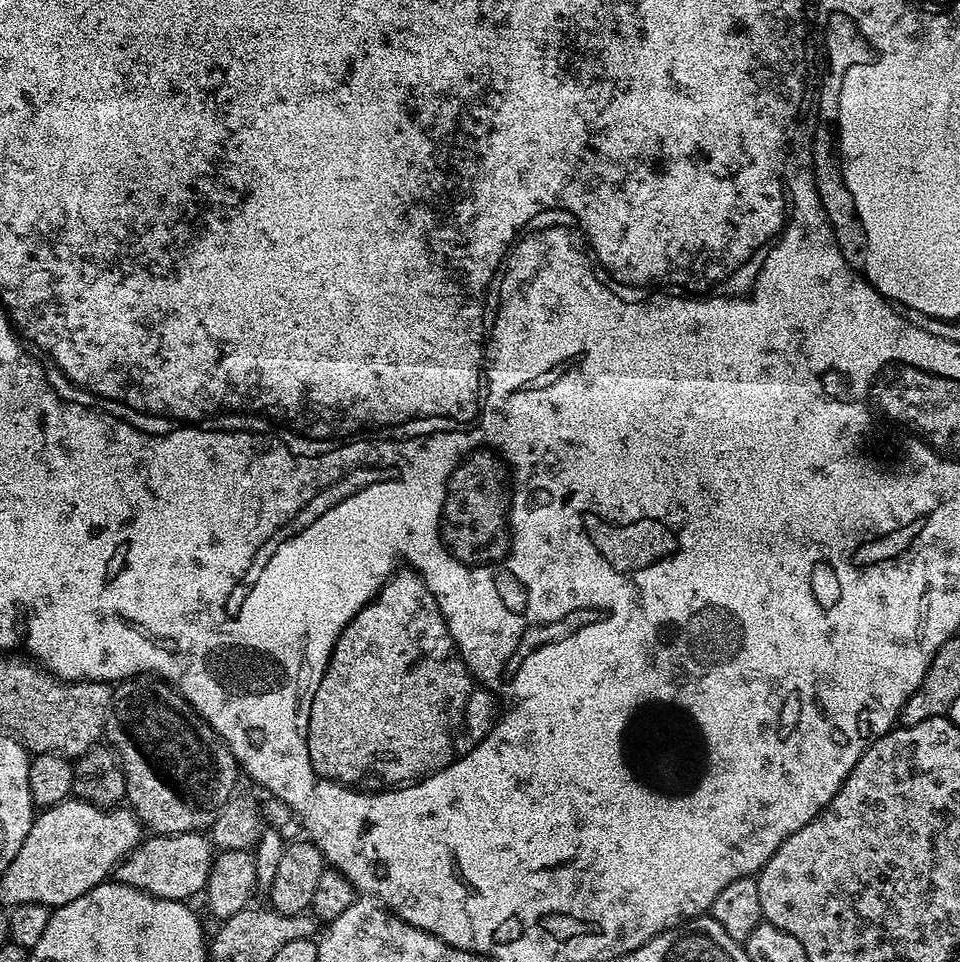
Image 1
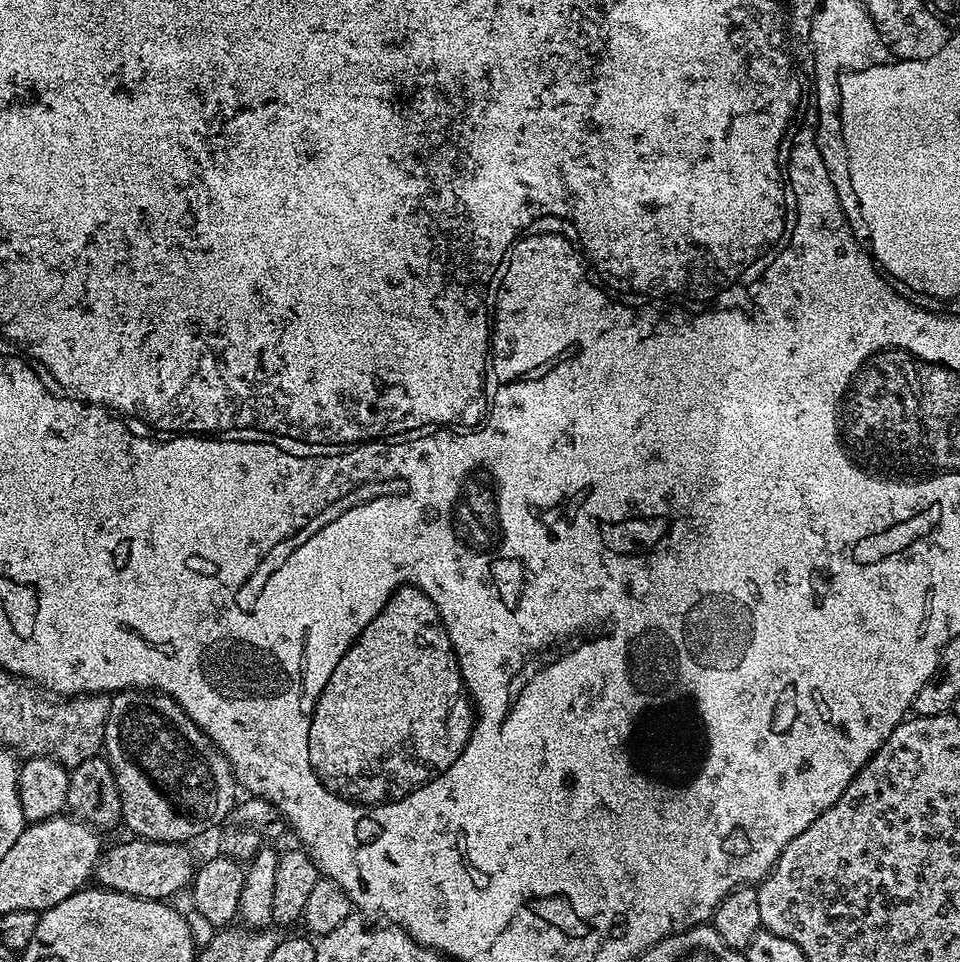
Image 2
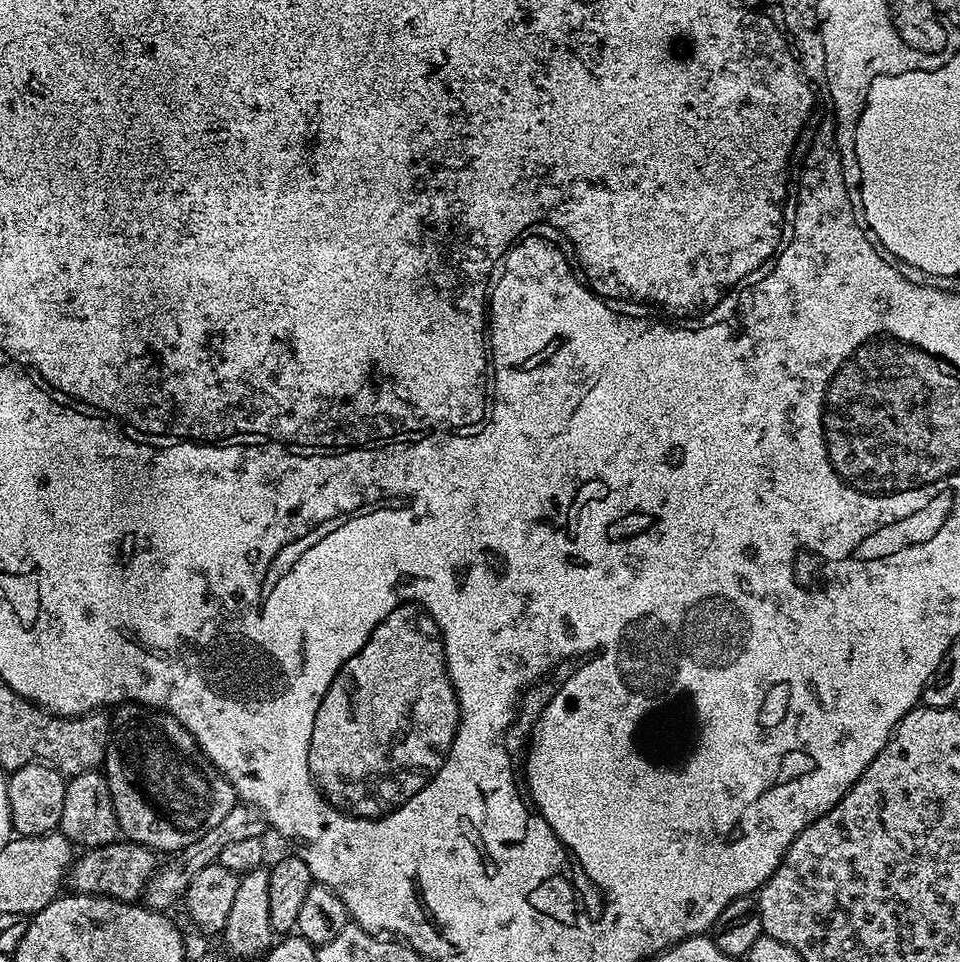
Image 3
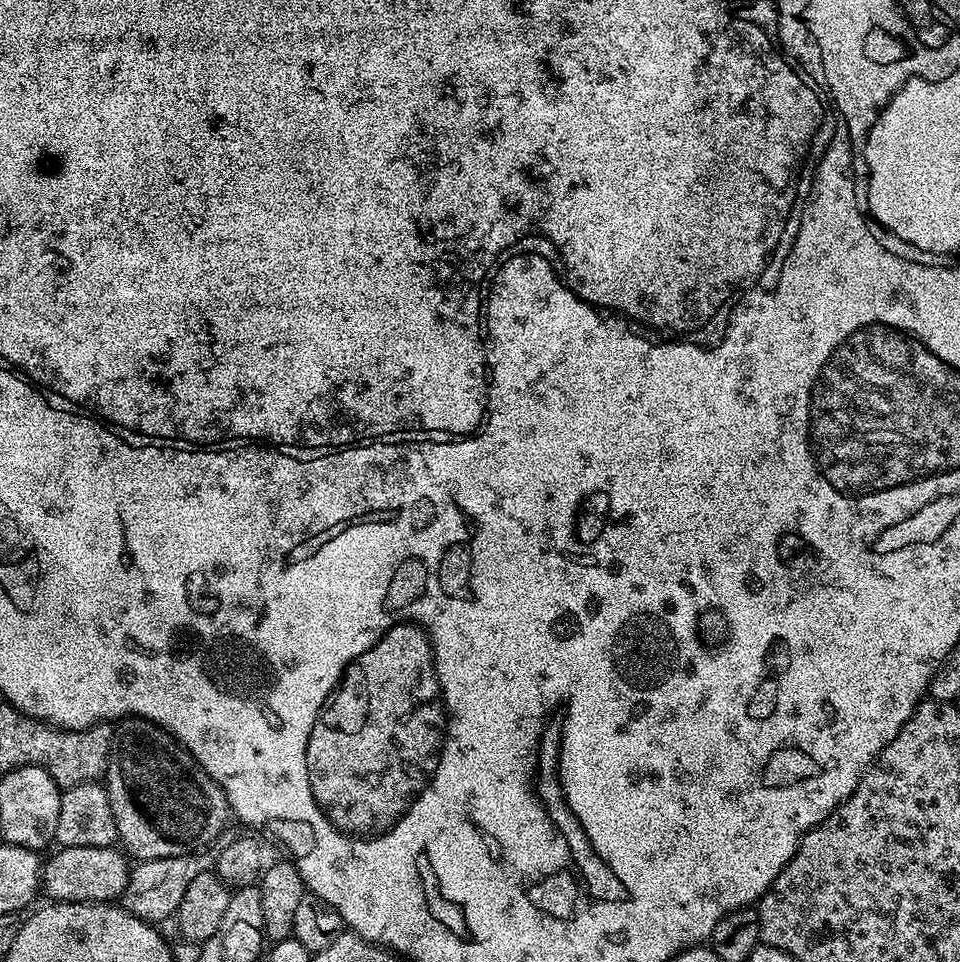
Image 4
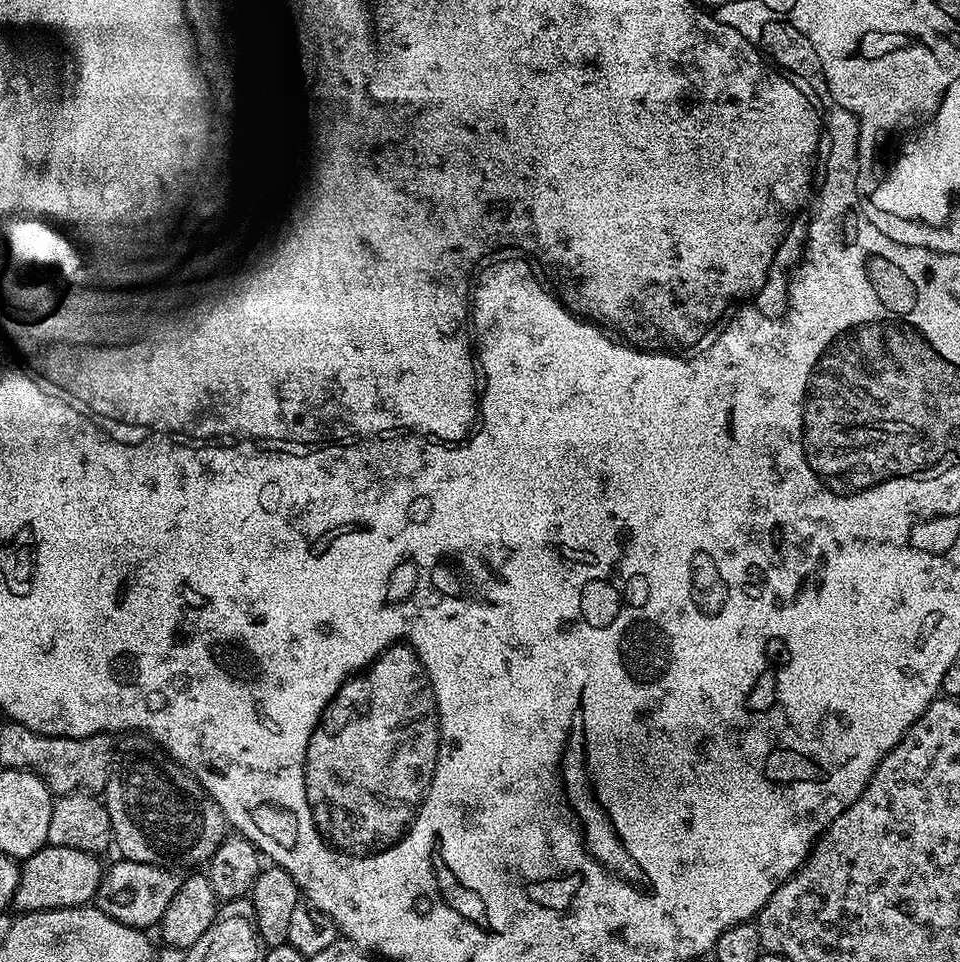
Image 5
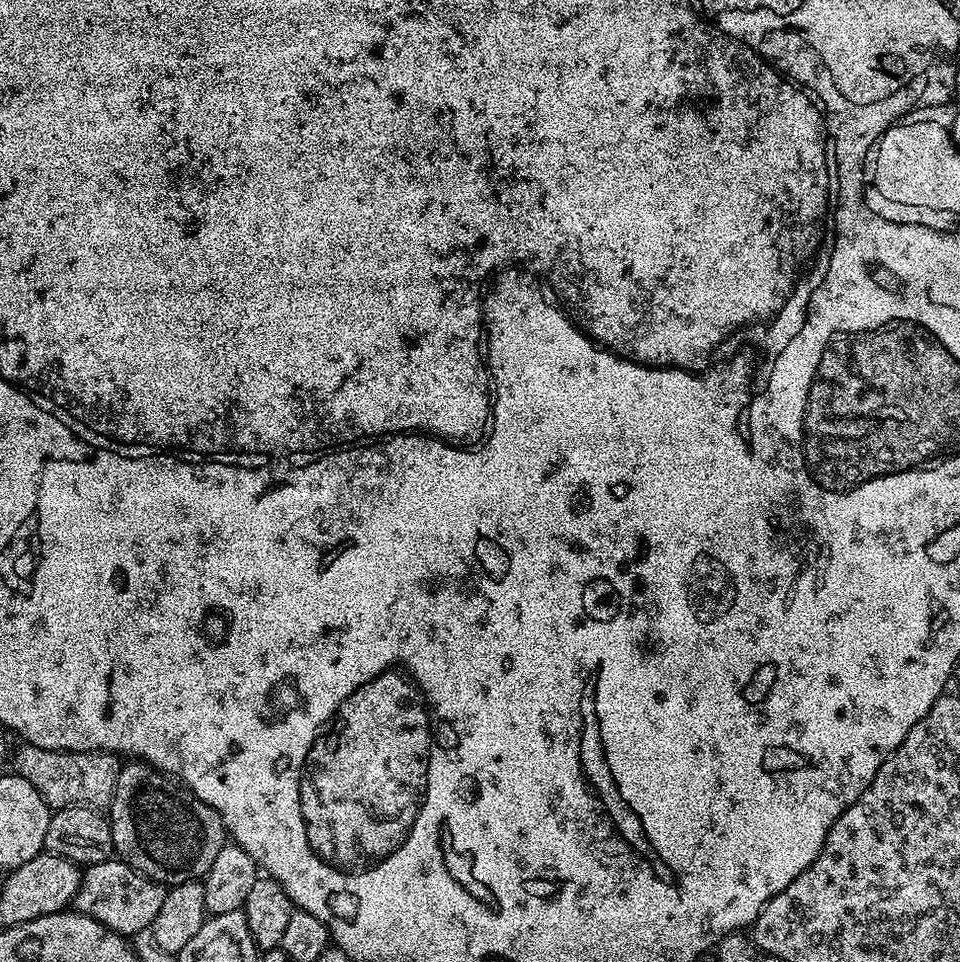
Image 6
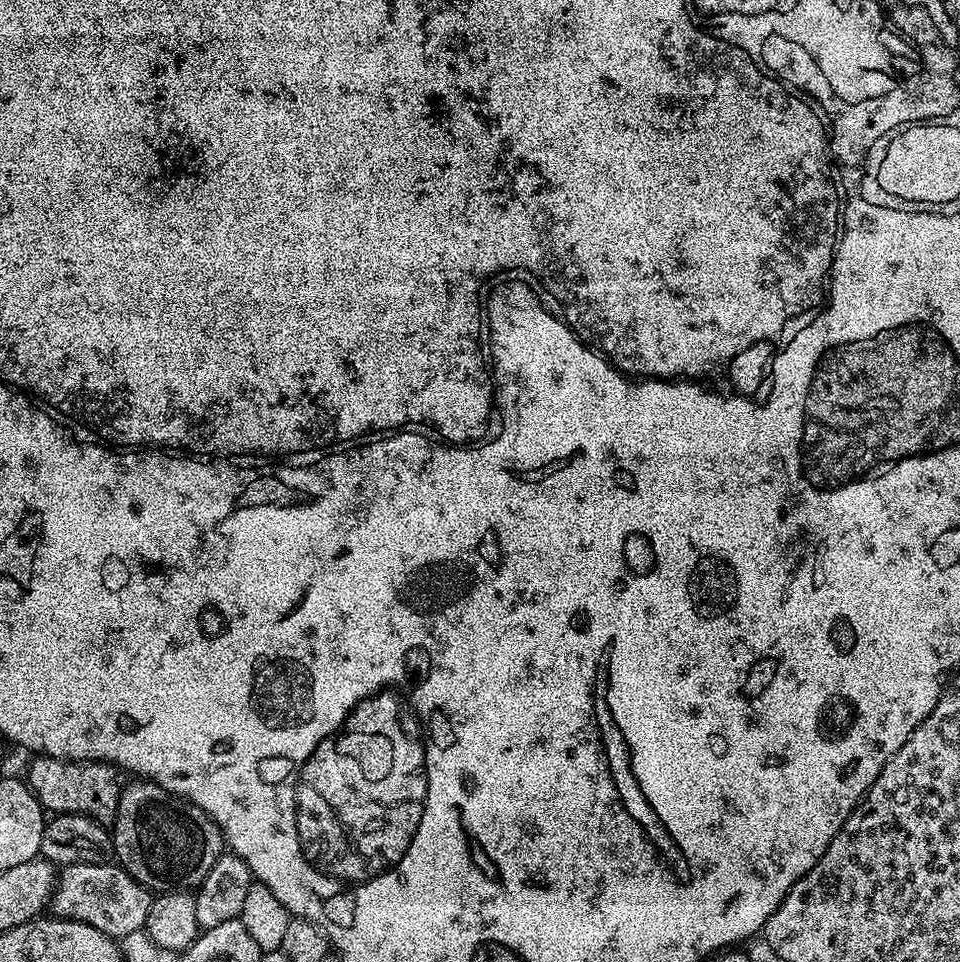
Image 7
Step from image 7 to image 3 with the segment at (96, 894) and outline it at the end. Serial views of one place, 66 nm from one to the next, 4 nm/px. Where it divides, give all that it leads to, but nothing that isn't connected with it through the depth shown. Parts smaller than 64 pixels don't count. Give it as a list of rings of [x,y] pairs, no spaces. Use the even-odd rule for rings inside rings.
[[[237,802],[230,810],[230,814],[226,814],[226,818],[222,818],[222,822],[218,822],[218,826],[214,826],[214,830],[208,831],[201,840],[186,846],[181,852],[165,859],[168,860],[165,864],[163,861],[157,867],[156,873],[148,879],[148,885],[144,888],[143,903],[147,907],[157,910],[169,910],[168,908],[174,907],[175,904],[177,907],[183,901],[186,890],[190,886],[190,878],[194,878],[194,874],[198,874],[198,870],[202,870],[202,866],[217,863],[222,849],[229,842],[242,842],[245,838],[261,838],[268,831],[268,821],[257,808],[252,807],[251,804]]]

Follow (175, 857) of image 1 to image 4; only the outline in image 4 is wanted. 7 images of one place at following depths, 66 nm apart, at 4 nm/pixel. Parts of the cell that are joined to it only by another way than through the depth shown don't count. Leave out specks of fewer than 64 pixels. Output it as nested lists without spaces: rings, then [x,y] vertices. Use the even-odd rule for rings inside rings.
[[[94,846],[57,847],[52,857],[42,864],[40,882],[43,895],[61,904],[98,904],[119,901],[126,890],[130,875],[130,860],[119,847],[95,848]]]

